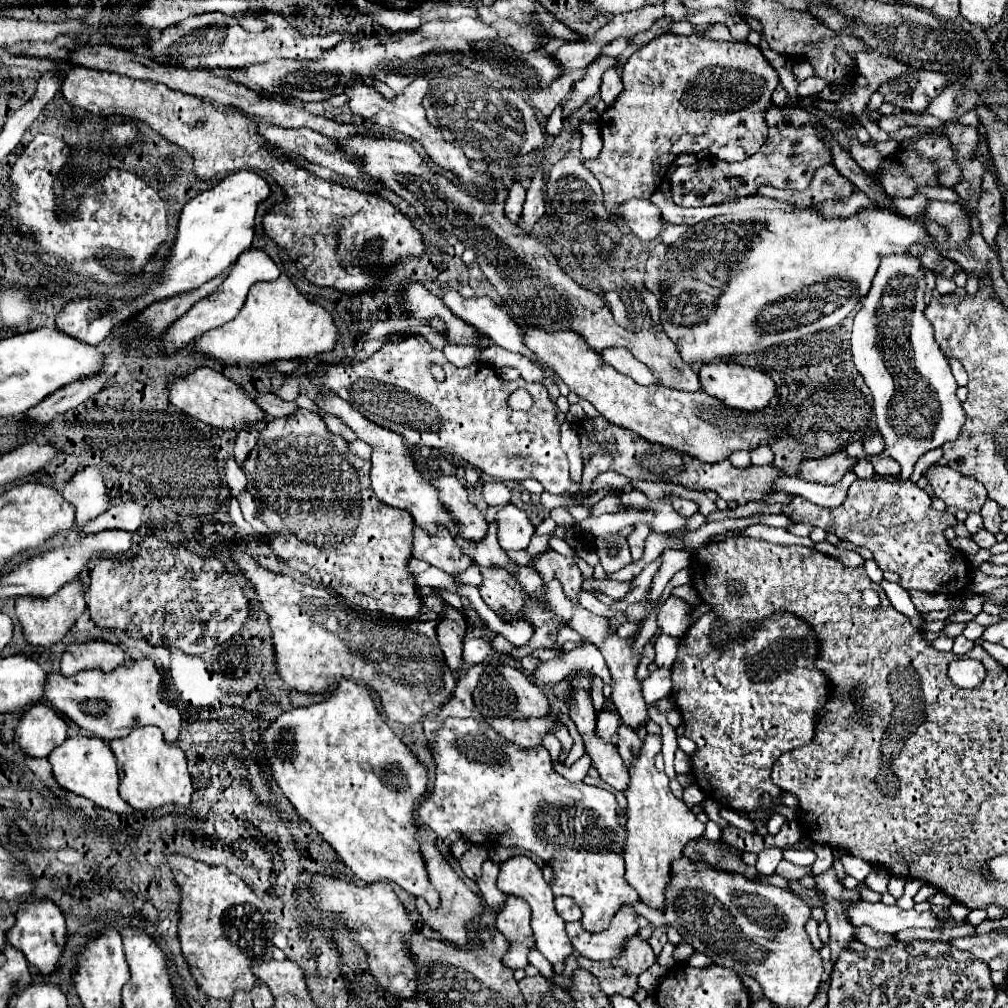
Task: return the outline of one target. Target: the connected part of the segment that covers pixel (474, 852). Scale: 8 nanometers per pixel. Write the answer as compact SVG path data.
M473 845L467 853L463 853L463 857L461 857L459 863L461 863L463 873L469 879L477 881L481 877L481 865L483 865L485 859L487 859L487 851L483 847L479 847L479 845Z

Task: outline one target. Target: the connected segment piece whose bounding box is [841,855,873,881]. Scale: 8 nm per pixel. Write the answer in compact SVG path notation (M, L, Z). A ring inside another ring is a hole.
M843 855L841 863L845 867L845 873L851 875L851 877L855 877L857 881L863 881L871 873L871 869L873 869L873 867L867 867L867 863L863 863L861 859L853 859L849 855Z

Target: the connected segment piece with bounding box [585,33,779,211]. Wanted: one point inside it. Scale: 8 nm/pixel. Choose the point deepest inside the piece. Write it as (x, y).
(680, 94)

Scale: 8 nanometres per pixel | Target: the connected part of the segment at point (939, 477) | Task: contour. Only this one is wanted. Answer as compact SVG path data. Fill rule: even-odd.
M933 463L931 467L927 467L923 477L927 477L937 497L941 497L947 505L953 505L967 513L979 511L987 499L987 491L981 487L981 483L971 477L959 475L957 471L951 471L947 465L943 467Z

